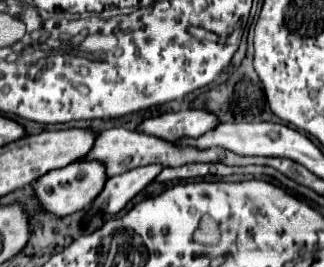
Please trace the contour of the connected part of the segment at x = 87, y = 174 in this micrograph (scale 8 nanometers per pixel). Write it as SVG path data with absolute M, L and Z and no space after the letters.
M76 161L68 167L50 171L48 175L40 177L34 183L34 191L36 191L36 197L38 197L40 205L46 211L50 211L58 217L64 217L64 215L70 215L70 213L76 213L76 211L82 211L82 209L90 207L90 203L96 199L96 195L100 195L100 191L104 189L106 179L108 179L108 175L104 171L104 163Z

